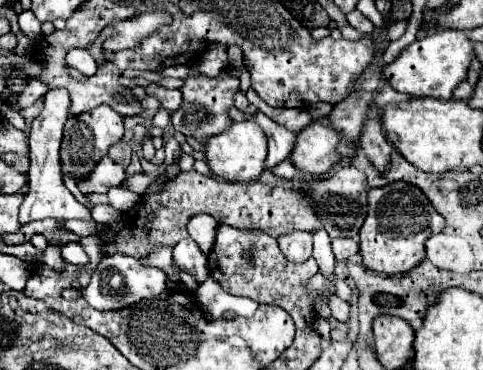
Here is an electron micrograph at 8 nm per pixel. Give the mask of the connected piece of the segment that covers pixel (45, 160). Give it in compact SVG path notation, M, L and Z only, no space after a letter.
M55 89L45 95L45 107L39 117L31 123L29 133L29 191L21 203L19 221L21 225L37 219L89 219L91 213L85 205L81 205L65 187L61 177L61 163L59 163L59 145L63 137L63 125L67 121L69 111L69 95L65 89Z

